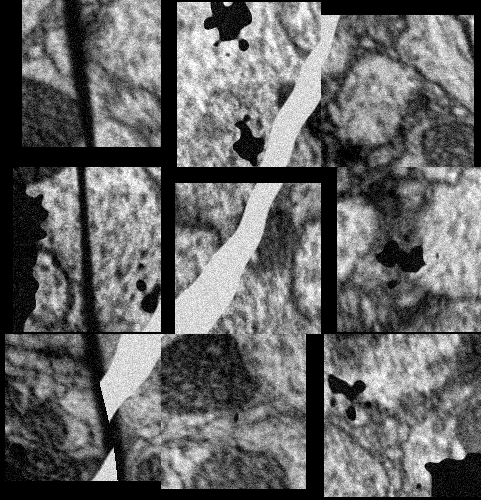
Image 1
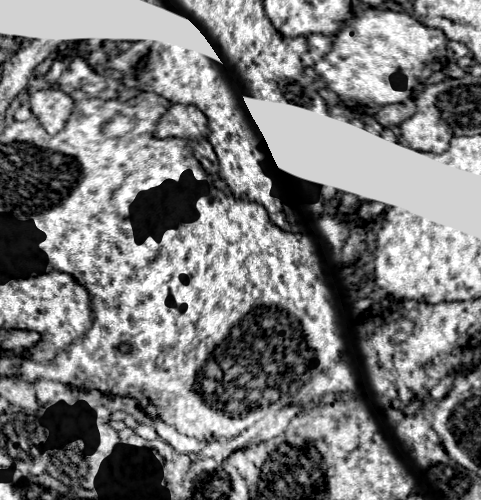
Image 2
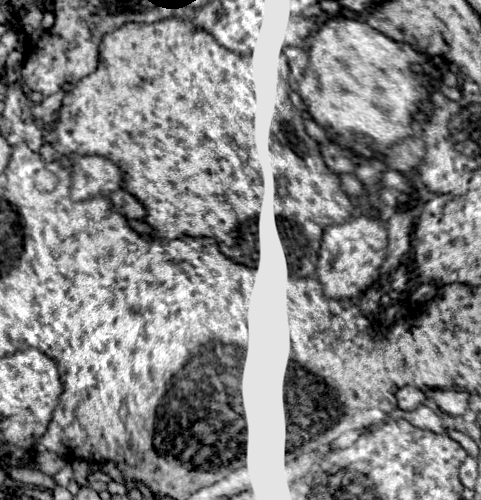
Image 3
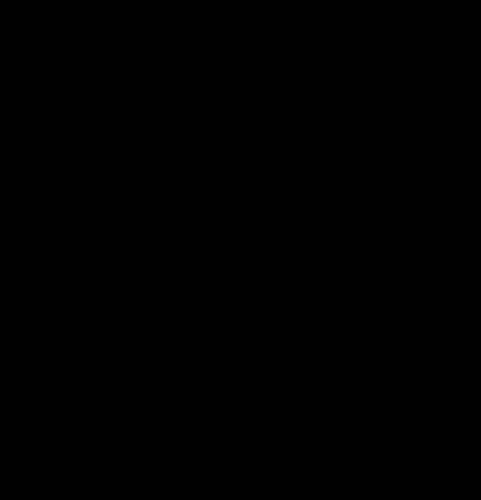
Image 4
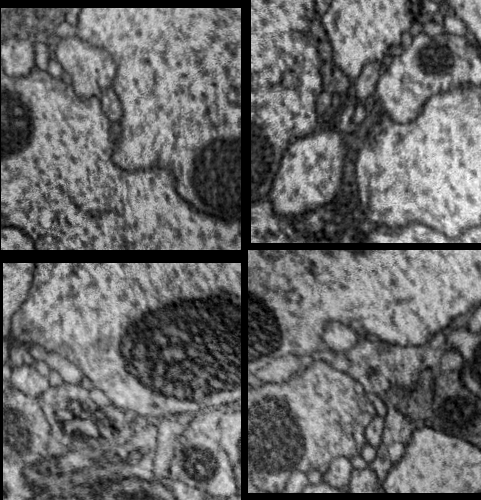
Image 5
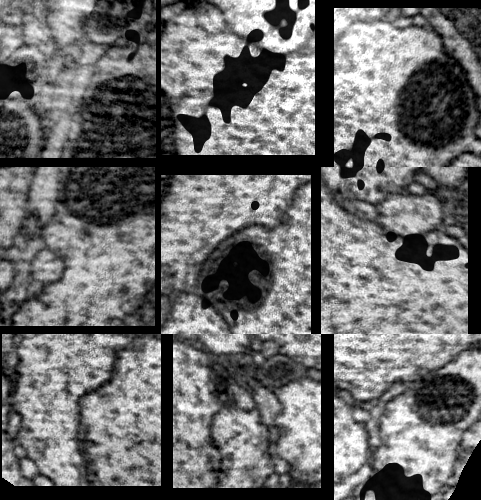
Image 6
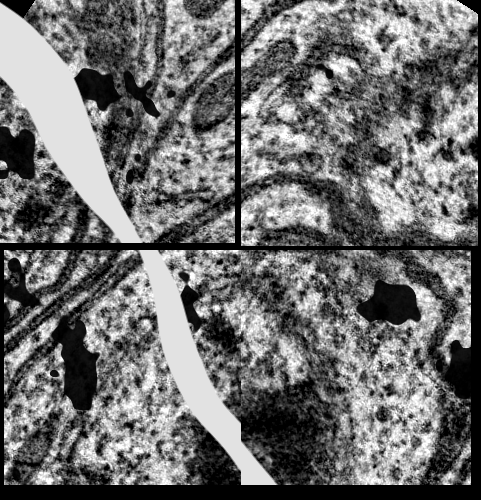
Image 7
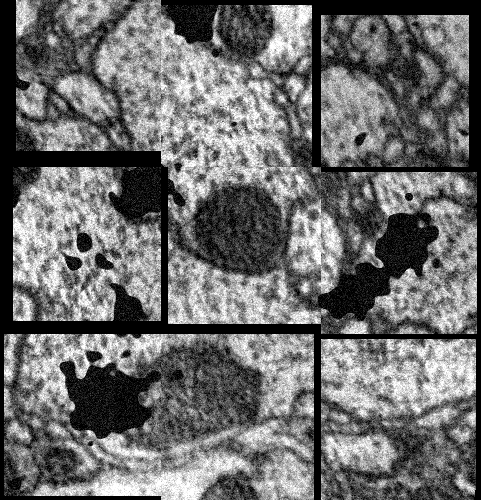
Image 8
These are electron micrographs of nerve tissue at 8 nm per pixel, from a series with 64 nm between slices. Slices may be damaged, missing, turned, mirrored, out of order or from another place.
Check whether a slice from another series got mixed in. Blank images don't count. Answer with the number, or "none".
7

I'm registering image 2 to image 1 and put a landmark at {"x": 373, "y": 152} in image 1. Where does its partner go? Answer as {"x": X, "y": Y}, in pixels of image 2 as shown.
{"x": 382, "y": 109}

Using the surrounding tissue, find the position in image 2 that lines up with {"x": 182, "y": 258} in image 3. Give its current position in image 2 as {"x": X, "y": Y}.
{"x": 236, "y": 226}

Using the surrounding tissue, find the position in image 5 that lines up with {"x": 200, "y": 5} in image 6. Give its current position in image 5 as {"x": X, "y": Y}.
{"x": 19, "y": 339}

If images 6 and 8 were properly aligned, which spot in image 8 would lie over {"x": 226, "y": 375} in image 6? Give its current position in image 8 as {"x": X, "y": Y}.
{"x": 355, "y": 222}

